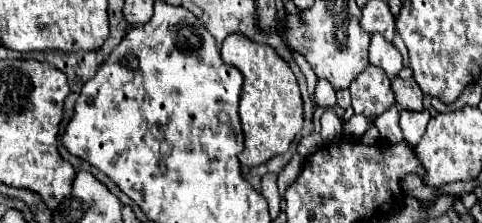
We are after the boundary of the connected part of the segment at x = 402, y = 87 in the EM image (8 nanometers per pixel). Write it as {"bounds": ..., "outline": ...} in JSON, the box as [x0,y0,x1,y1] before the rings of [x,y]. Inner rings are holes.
{"bounds":[391,77,423,111],"outline":[[[395,77],[395,79],[391,79],[391,87],[395,93],[397,105],[401,109],[409,109],[409,111],[421,111],[423,109],[423,91],[415,83],[415,79]]]}

